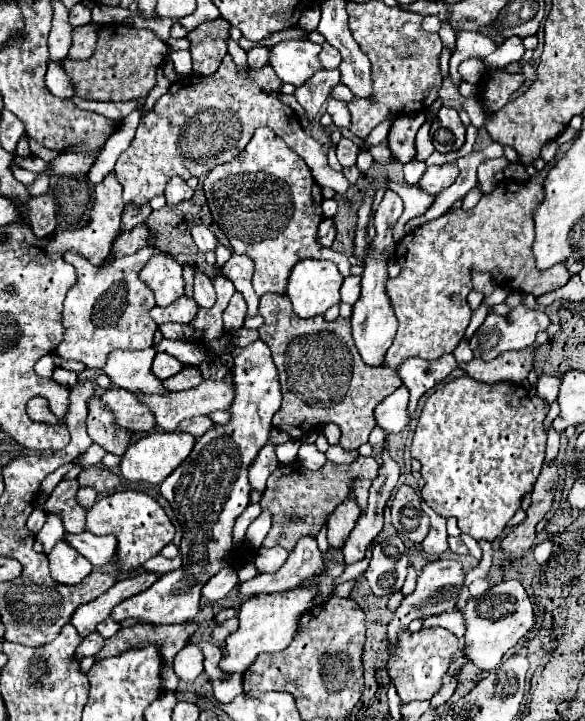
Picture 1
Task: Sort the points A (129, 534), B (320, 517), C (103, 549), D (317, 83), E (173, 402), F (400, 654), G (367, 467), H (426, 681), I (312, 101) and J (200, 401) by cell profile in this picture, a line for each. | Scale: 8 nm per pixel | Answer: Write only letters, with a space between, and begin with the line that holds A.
A
B G
C
D I
E J
F H

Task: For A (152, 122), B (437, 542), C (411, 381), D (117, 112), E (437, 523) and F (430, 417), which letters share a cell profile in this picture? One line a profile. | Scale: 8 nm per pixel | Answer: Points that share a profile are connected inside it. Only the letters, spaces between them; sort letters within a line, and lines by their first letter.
A
B E
C
D
F

